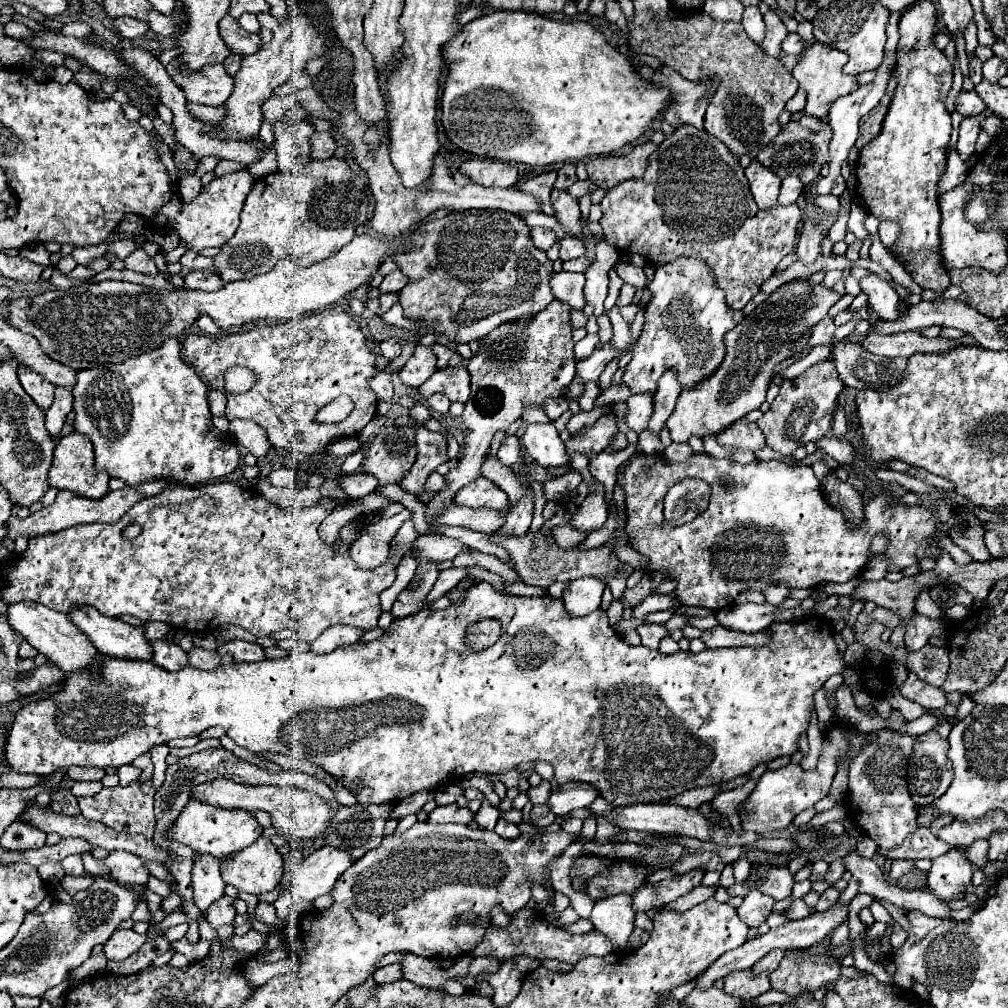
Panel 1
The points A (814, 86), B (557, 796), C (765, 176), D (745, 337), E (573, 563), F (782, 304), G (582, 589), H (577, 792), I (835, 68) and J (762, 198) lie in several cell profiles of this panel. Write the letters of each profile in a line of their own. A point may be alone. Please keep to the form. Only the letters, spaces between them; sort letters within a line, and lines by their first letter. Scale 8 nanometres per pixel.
A I
B H
C J
D F
E
G

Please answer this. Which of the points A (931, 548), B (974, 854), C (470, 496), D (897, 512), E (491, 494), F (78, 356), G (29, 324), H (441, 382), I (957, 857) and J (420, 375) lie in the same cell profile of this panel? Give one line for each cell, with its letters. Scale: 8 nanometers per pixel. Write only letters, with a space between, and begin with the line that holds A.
A D
B
C E
F G
H
I
J

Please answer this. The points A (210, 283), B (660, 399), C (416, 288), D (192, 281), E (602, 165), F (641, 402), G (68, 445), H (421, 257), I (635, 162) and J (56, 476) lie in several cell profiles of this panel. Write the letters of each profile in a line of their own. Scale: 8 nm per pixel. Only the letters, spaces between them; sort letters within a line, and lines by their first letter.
A D
B
C H
E I
F
G J

